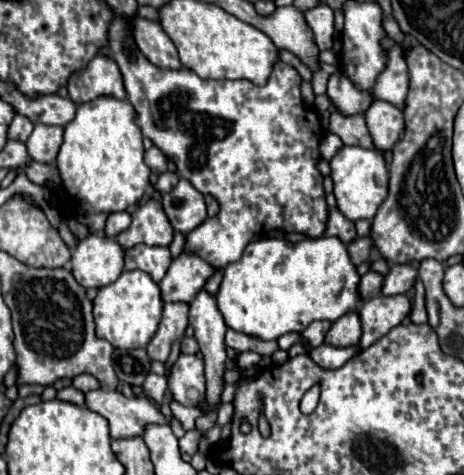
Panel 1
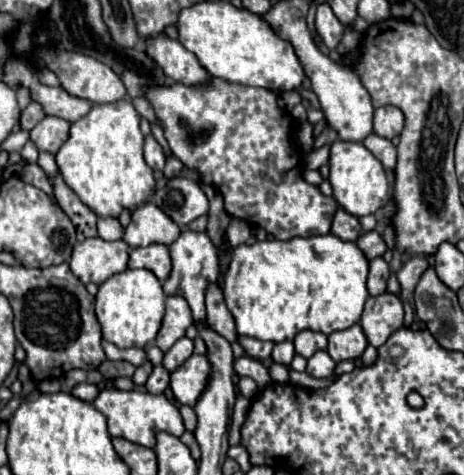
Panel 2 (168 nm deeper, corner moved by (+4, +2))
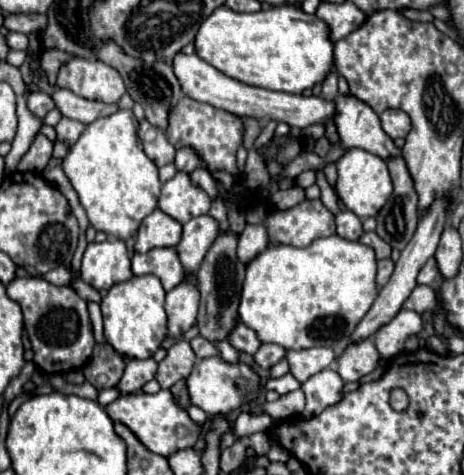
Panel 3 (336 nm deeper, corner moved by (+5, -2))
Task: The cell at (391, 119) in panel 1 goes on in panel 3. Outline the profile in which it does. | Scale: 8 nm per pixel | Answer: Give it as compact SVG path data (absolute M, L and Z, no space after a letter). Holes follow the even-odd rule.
M387 109L379 115L381 119L381 127L383 131L391 137L391 139L397 139L397 137L405 137L409 131L411 131L411 119L405 111L399 111L399 109Z

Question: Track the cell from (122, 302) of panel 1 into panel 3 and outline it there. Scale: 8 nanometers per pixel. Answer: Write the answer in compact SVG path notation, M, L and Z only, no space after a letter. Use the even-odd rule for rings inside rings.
M155 275L133 277L117 283L101 301L101 313L105 323L105 339L121 353L133 359L149 359L161 347L167 337L167 315L163 309L165 289Z

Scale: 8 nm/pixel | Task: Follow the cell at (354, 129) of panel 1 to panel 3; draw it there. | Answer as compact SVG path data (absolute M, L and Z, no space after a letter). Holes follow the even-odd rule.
M401 157L387 161L395 191L385 207L377 213L377 229L375 233L387 241L395 249L403 249L411 235L415 233L419 221L417 209L417 191L413 185L413 177Z

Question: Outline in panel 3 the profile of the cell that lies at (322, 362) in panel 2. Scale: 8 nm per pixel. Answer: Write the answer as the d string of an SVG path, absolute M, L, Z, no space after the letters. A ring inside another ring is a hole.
M323 369L317 375L313 375L307 383L301 387L307 397L307 405L301 411L303 419L311 419L325 411L327 407L337 405L343 399L343 379L339 379L339 373L333 369Z

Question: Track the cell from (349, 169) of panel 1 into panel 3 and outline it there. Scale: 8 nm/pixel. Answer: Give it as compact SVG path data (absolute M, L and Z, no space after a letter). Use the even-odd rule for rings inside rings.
M349 149L339 161L337 161L337 193L343 199L343 203L347 205L349 211L353 211L357 217L367 219L379 213L379 209L387 203L389 195L393 193L393 183L391 183L391 175L387 169L387 163L365 151L365 149Z

